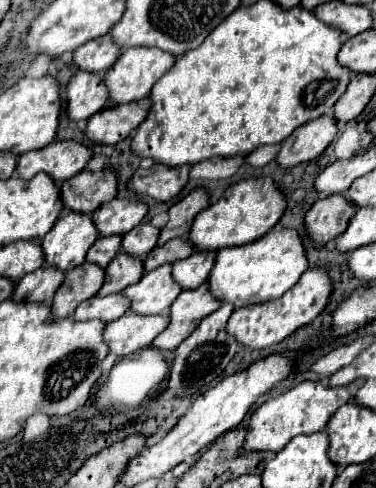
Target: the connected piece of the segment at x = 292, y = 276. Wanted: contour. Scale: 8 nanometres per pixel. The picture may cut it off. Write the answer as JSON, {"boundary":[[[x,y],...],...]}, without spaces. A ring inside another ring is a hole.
{"boundary":[[[290,228],[270,230],[252,244],[244,244],[240,248],[220,248],[220,252],[216,252],[214,266],[208,274],[208,286],[210,294],[218,302],[232,304],[234,310],[238,310],[244,306],[280,298],[288,288],[298,282],[306,268],[308,262],[298,232]]]}

